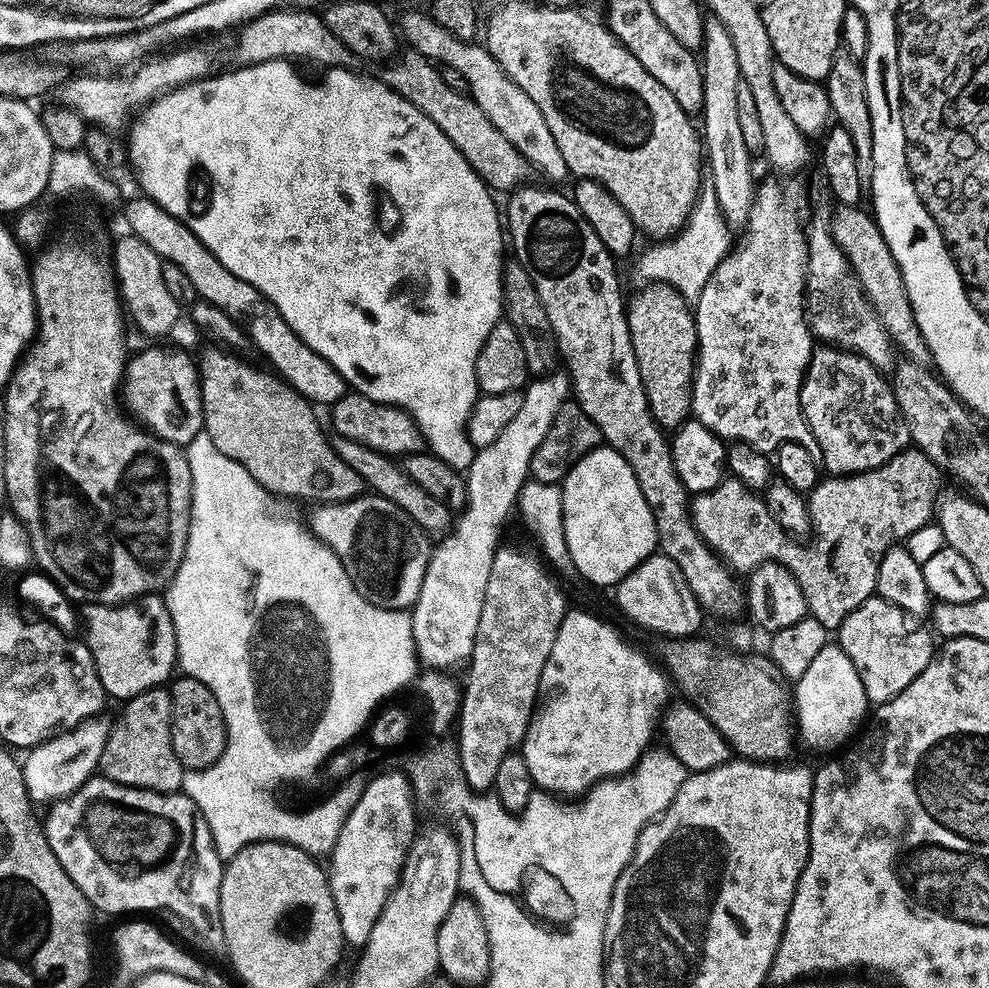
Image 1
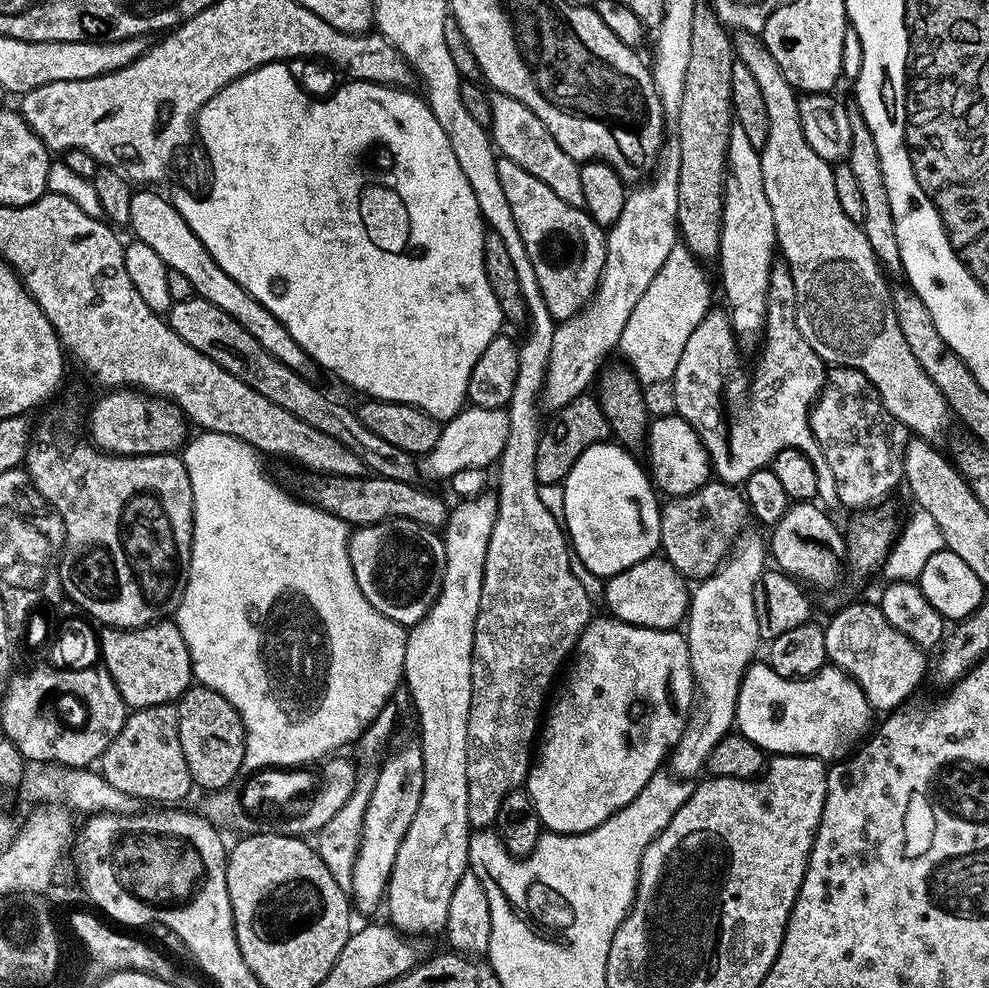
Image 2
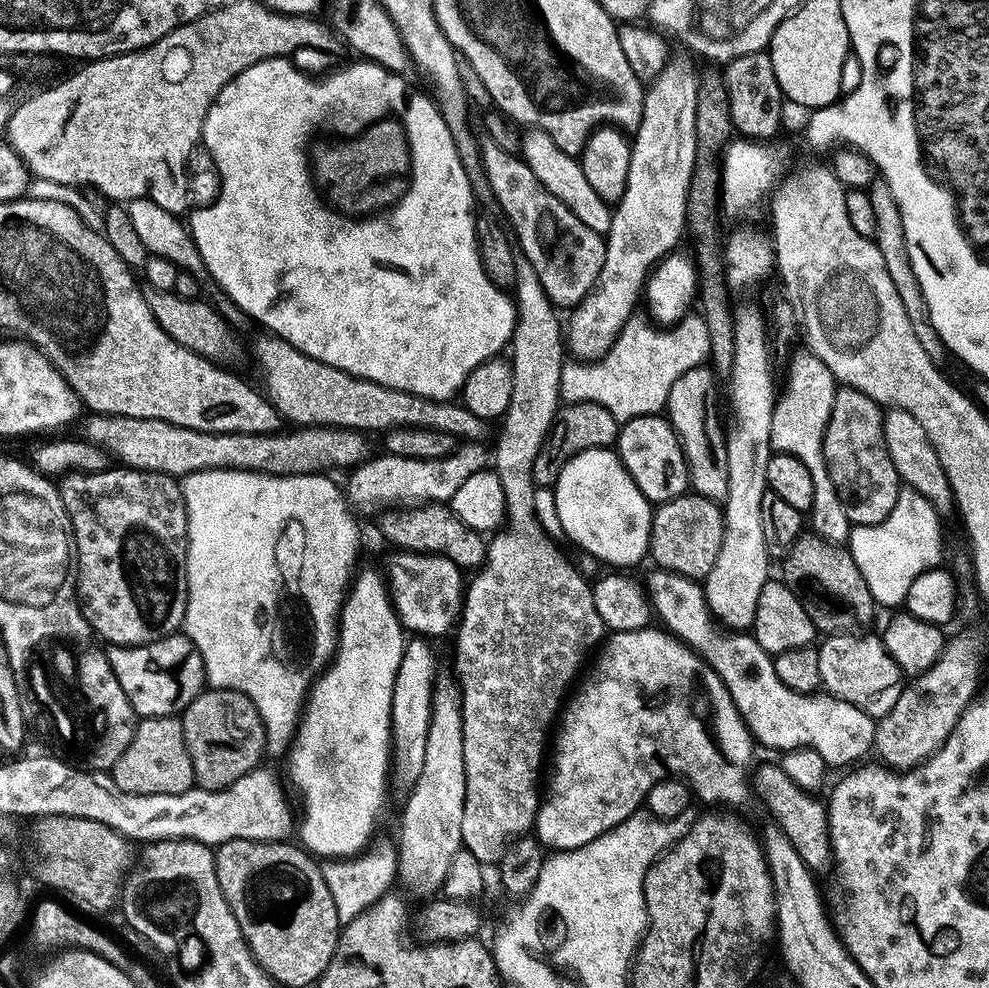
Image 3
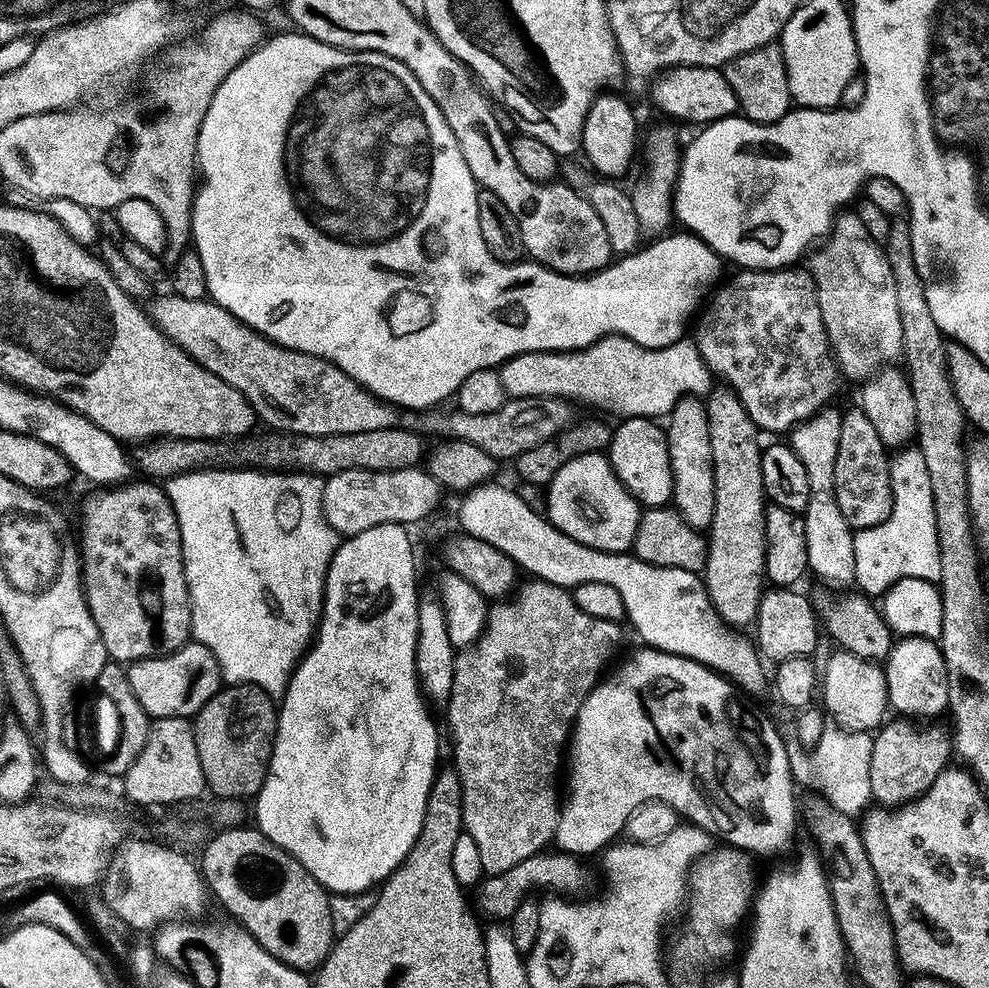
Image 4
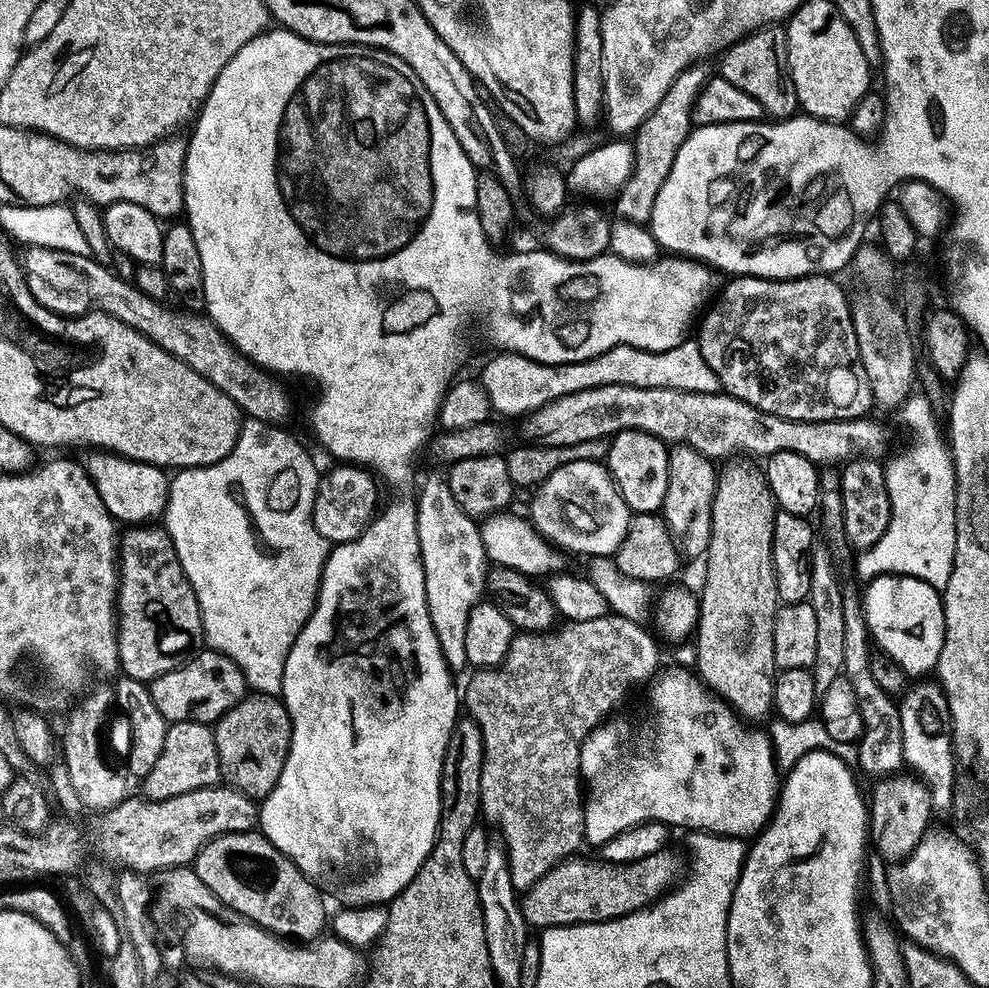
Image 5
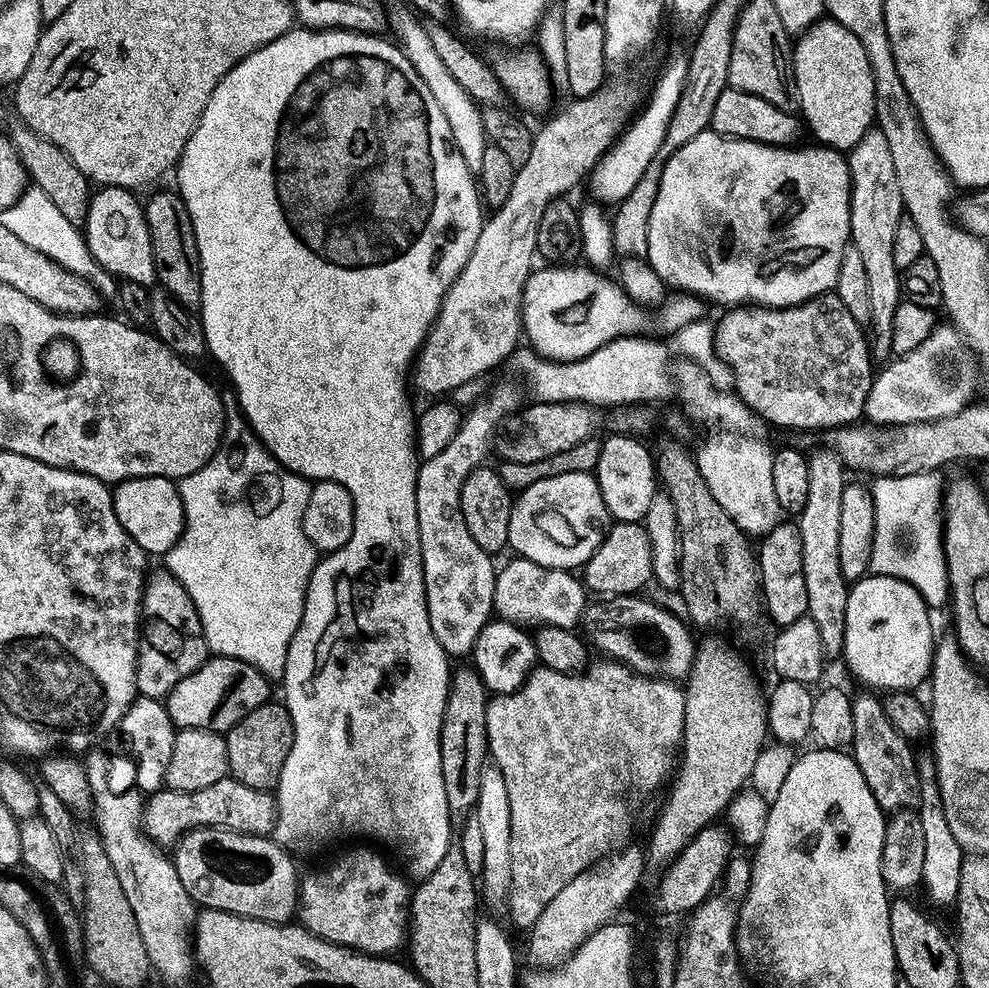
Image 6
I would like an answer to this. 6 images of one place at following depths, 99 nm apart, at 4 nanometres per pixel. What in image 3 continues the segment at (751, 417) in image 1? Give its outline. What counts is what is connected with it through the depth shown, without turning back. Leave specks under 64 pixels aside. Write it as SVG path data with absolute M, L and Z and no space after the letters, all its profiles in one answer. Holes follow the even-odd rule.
M807 350L794 353L792 361L788 364L788 381L784 384L784 393L781 391L775 401L770 438L772 439L772 447L776 452L785 452L798 458L798 462L802 462L802 466L806 466L806 470L810 470L810 478L814 478L814 486L816 487L815 535L822 537L823 540L830 540L834 544L843 545L847 541L850 525L846 518L846 510L834 490L834 482L830 482L830 470L826 470L826 458L824 457L824 431L830 422L830 412L834 406L837 387L837 378L826 366L826 362L822 362L813 352ZM711 367L686 370L686 374L682 374L674 386L670 386L666 419L676 431L688 460L691 491L708 500L724 502L727 498L727 446L726 432L720 429L720 412L716 409L716 383L718 380Z

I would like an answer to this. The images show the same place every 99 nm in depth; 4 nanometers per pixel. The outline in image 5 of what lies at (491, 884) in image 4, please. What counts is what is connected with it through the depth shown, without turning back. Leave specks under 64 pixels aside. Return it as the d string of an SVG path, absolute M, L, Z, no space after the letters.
M666 847L658 854L635 860L633 864L614 864L599 859L562 860L519 897L525 922L536 930L567 924L597 924L647 908L665 895L685 871L685 861L683 864L679 854L672 851L671 847Z

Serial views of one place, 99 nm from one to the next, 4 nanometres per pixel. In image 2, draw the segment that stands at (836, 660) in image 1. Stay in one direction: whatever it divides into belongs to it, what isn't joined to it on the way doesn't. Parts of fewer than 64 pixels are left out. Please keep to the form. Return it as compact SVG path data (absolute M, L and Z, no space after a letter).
M756 660L747 668L739 688L735 727L765 753L818 757L825 762L836 762L845 759L859 745L869 731L871 716L874 716L874 710L869 706L869 700L862 694L861 688L833 664L825 665L806 679L794 680L782 678L765 661Z

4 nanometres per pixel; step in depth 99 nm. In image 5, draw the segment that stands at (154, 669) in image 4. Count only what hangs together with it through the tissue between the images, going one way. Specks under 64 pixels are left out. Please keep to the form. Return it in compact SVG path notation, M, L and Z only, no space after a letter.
M201 650L182 666L154 678L150 682L154 706L173 724L178 722L198 722L215 725L234 705L243 700L249 691L248 679L240 667L221 652Z

